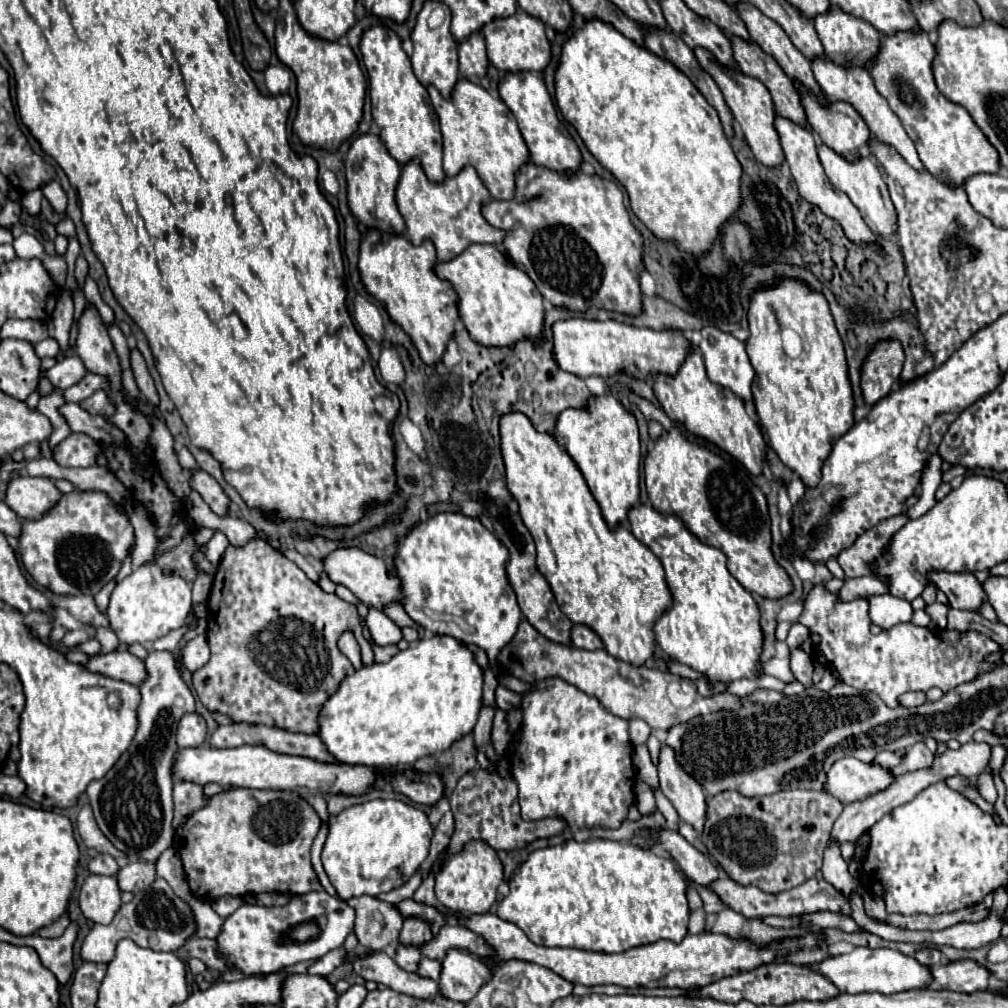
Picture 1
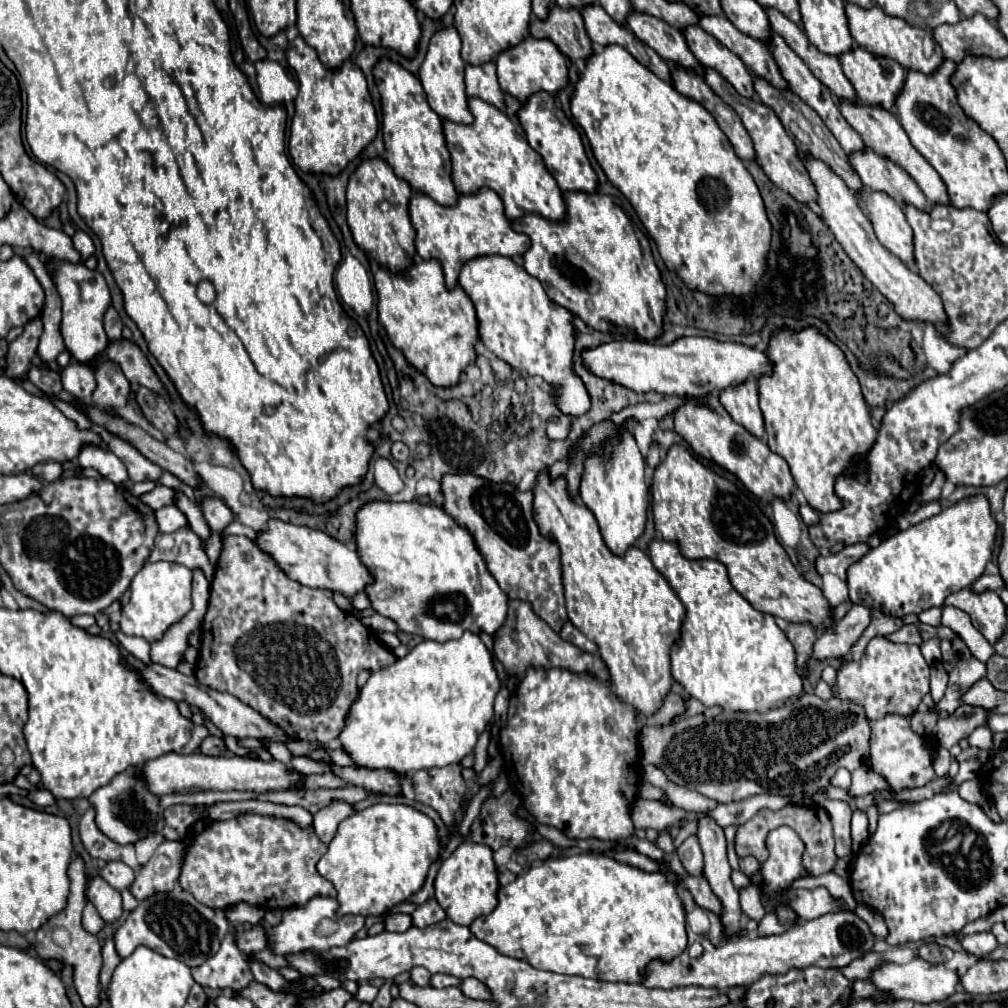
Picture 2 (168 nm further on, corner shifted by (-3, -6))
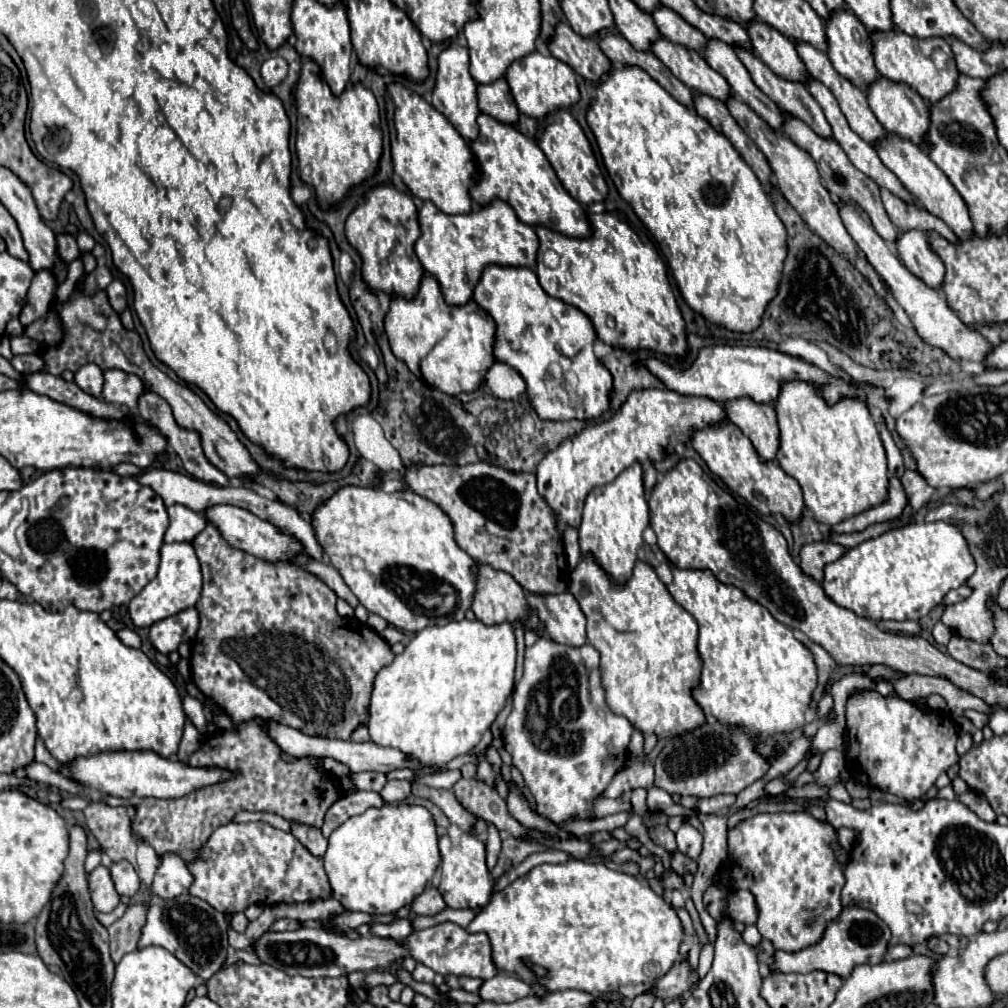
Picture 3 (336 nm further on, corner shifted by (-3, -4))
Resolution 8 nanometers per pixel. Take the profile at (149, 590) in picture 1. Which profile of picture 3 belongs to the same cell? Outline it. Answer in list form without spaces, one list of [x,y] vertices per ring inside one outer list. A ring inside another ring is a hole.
[[[165,543],[161,547],[161,565],[153,581],[149,581],[139,595],[129,603],[129,615],[135,627],[151,627],[155,621],[171,617],[183,609],[189,609],[197,603],[201,595],[201,567],[191,543]]]

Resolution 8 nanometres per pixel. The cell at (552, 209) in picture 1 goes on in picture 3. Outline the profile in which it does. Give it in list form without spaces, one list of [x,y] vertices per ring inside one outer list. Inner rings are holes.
[[[619,213],[589,215],[589,221],[593,225],[593,235],[587,239],[573,239],[547,227],[535,227],[541,241],[537,253],[541,287],[551,297],[579,307],[593,321],[597,337],[609,347],[627,353],[647,349],[661,355],[685,357],[685,321],[655,245],[643,243]]]

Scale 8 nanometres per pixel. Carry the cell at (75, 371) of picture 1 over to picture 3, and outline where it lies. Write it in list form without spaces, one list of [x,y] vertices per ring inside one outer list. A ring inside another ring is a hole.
[[[83,365],[75,373],[75,383],[89,395],[99,397],[103,389],[103,371],[97,365]]]

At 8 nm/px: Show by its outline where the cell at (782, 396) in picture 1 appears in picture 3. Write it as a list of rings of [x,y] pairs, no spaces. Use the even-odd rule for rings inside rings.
[[[805,381],[781,385],[777,399],[781,469],[797,479],[805,493],[805,507],[821,525],[833,527],[871,507],[881,505],[889,493],[887,457],[875,421],[859,399],[843,399],[829,407]]]

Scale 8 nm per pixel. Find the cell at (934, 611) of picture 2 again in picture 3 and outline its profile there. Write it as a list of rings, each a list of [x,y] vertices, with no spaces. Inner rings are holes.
[[[939,621],[939,623],[933,627],[933,639],[935,639],[939,645],[947,645],[947,643],[949,643],[949,637],[951,637],[951,631]]]

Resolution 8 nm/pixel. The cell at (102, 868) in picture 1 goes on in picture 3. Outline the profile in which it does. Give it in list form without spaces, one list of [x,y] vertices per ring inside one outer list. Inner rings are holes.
[[[119,861],[111,865],[111,877],[115,883],[115,889],[119,895],[127,895],[133,897],[139,889],[139,875],[133,869],[133,865],[129,861]]]

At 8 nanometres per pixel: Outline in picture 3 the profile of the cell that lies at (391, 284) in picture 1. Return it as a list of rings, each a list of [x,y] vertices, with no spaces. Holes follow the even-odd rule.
[[[425,275],[415,299],[391,297],[391,311],[385,319],[385,331],[391,349],[415,377],[421,377],[431,387],[447,393],[471,393],[481,387],[485,373],[495,363],[493,337],[495,321],[489,313],[479,313],[479,305],[469,301],[463,307],[445,303],[439,283],[433,275]]]

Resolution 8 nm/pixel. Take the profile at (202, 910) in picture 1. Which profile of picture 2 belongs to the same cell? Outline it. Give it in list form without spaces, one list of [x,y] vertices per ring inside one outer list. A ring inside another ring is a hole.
[[[251,927],[247,931],[235,933],[235,943],[237,943],[237,949],[241,949],[243,953],[261,951],[261,949],[267,947],[267,941],[265,941],[265,935],[263,935],[263,927]]]

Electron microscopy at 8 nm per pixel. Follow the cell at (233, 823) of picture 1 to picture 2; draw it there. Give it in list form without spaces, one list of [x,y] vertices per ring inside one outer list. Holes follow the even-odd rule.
[[[257,813],[237,815],[227,821],[211,821],[189,845],[179,883],[199,903],[213,909],[227,909],[235,903],[251,903],[263,909],[287,909],[307,903],[315,895],[335,897],[335,887],[315,869],[317,861],[325,855],[327,845],[317,837],[313,827],[299,827],[283,817],[269,817]]]

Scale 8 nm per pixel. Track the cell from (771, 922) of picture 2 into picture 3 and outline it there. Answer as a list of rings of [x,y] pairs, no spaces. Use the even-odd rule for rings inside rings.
[[[747,925],[745,927],[745,931],[741,933],[741,939],[747,943],[747,945],[751,945],[751,947],[757,947],[759,943],[761,943],[761,935],[759,935],[759,931],[757,931],[757,927],[755,925]]]

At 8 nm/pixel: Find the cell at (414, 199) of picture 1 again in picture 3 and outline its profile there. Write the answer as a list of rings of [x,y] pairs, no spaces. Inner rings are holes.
[[[495,199],[491,205],[463,215],[447,215],[433,203],[425,201],[419,211],[421,237],[415,245],[423,269],[439,281],[441,293],[449,305],[465,305],[473,299],[473,289],[487,265],[535,267],[539,237],[535,227],[523,223],[505,201]]]

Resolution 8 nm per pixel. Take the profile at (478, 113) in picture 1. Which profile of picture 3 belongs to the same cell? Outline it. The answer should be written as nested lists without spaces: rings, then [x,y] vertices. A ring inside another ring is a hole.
[[[481,113],[479,119],[479,137],[471,143],[471,149],[477,157],[481,179],[471,187],[471,199],[475,205],[489,205],[493,199],[501,199],[513,207],[517,217],[533,227],[547,227],[569,237],[589,237],[589,217],[585,207],[575,201],[557,179],[553,167],[549,165],[545,153],[539,145],[525,137],[511,125],[503,125],[493,117]]]

